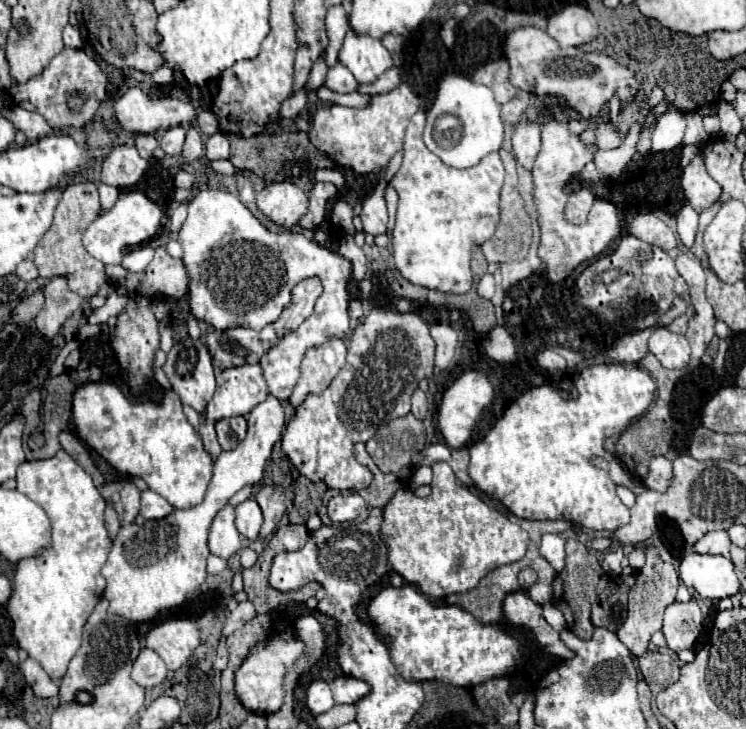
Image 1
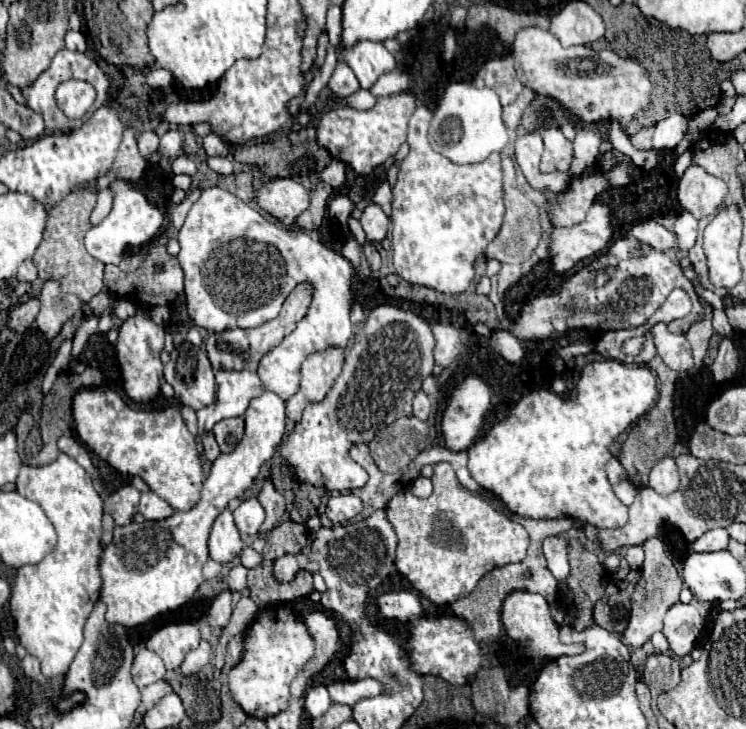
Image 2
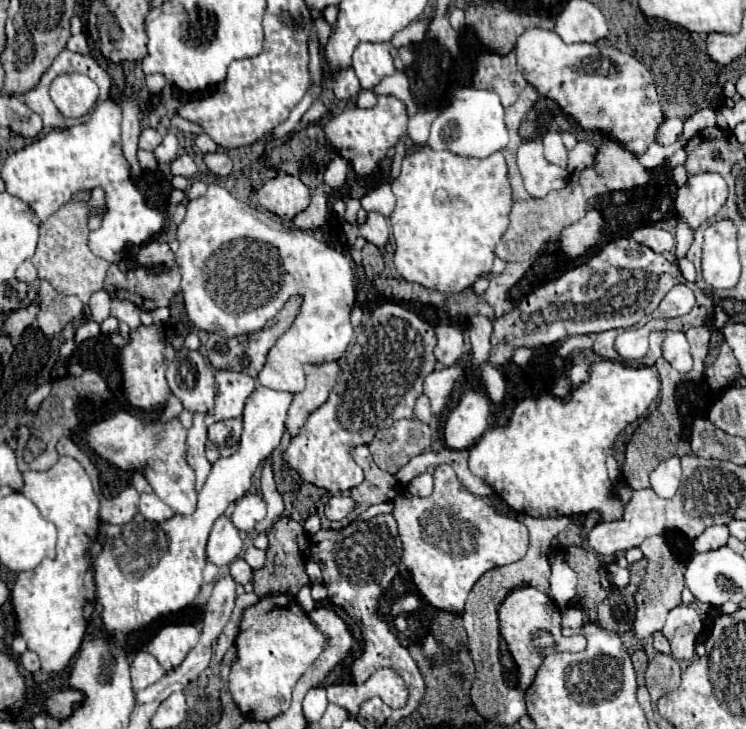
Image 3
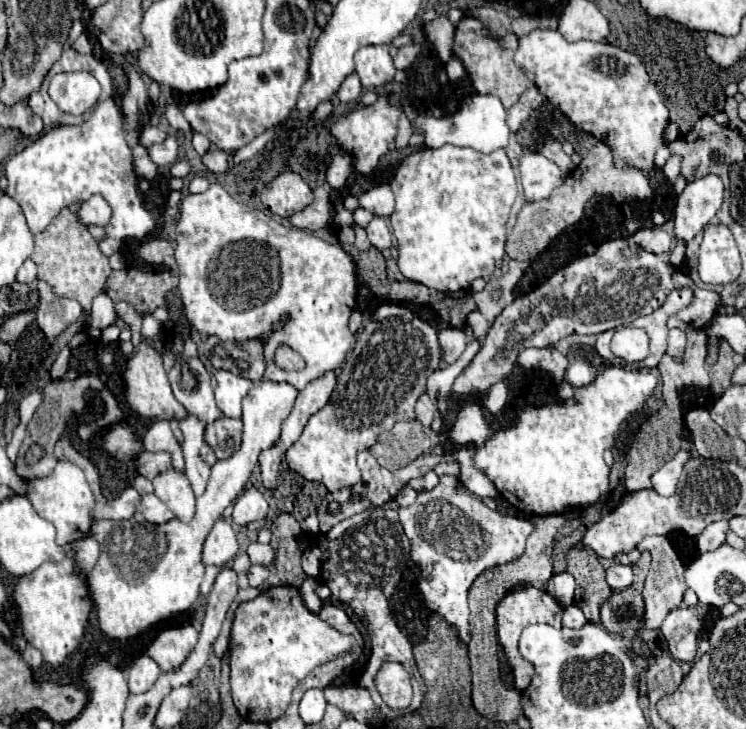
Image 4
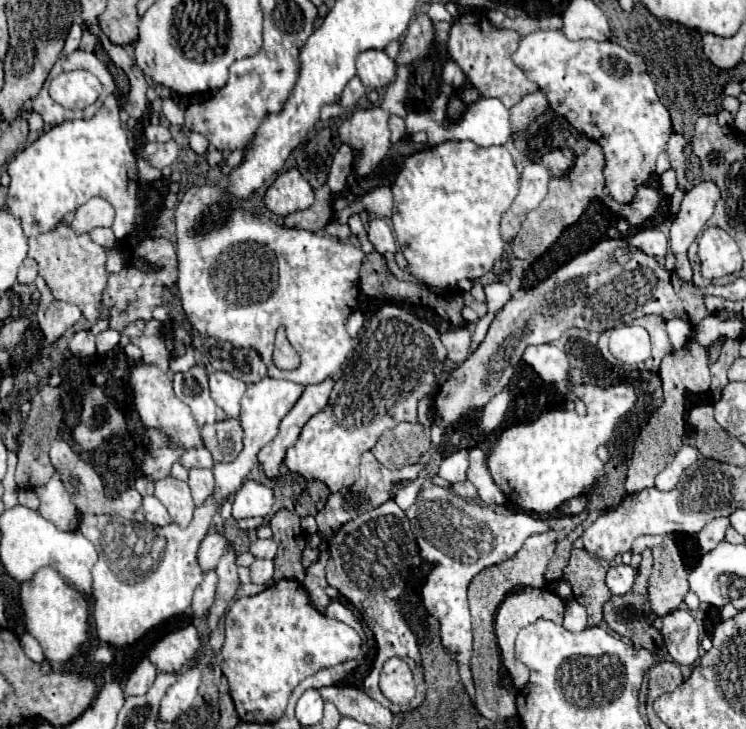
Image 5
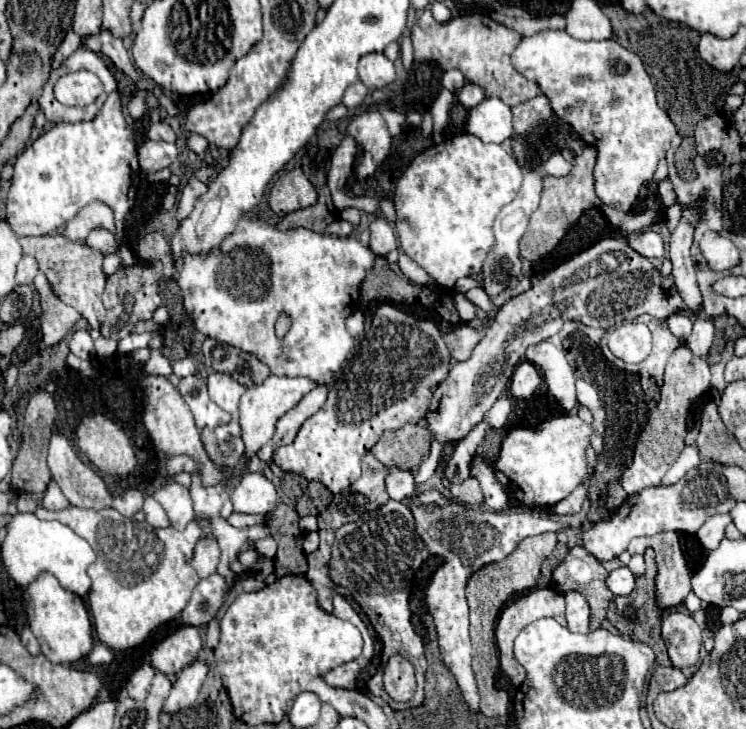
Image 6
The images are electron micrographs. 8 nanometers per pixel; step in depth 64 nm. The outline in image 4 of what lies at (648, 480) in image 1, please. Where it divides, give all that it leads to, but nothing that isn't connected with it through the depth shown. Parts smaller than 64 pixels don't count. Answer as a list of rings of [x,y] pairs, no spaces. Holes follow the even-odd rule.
[[[680,450],[670,462],[666,462],[658,472],[654,472],[654,490],[660,496],[672,496],[676,492],[678,478],[682,474],[682,466],[690,458],[690,452]]]

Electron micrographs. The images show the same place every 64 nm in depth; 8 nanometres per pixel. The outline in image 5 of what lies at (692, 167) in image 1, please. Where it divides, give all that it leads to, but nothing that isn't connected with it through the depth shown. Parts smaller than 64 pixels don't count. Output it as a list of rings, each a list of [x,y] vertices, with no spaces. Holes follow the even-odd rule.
[[[700,182],[690,188],[680,204],[680,210],[670,228],[670,248],[676,256],[676,272],[684,282],[692,282],[690,262],[686,258],[688,246],[704,230],[706,222],[714,214],[720,190],[716,182]]]

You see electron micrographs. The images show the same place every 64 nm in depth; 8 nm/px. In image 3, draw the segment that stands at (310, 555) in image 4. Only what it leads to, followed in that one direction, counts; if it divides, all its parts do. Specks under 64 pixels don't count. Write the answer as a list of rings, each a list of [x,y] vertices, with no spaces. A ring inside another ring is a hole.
[[[307,559],[306,563],[306,573],[309,575],[313,584],[323,584],[323,577],[320,566],[314,561]]]

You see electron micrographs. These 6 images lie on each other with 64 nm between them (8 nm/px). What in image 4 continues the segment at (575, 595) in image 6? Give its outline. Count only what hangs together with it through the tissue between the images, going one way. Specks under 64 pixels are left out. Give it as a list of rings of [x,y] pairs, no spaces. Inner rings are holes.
[[[568,606],[564,610],[564,616],[562,616],[562,626],[566,628],[582,628],[586,624],[586,618],[584,618],[584,612],[578,608],[578,606]]]

